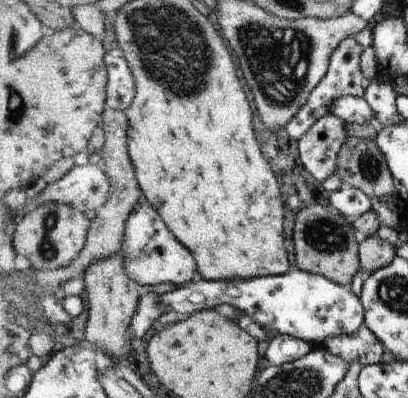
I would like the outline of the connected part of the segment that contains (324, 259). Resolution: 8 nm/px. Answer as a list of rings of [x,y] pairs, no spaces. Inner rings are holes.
[[[312,204],[298,212],[294,226],[295,267],[312,274],[325,275],[326,278],[342,286],[350,285],[350,280],[360,268],[356,227],[350,220],[338,214],[332,205]]]

